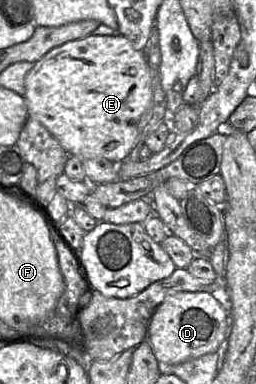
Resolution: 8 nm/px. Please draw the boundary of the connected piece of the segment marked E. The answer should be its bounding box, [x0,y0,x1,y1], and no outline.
[23,34,152,164]

